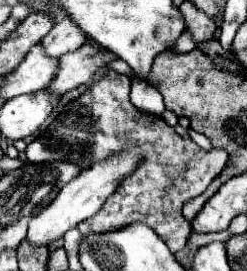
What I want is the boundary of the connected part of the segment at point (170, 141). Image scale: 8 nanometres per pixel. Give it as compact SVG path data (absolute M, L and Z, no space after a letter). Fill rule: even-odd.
M109 71L109 75L95 83L87 93L63 107L45 133L27 145L26 158L31 163L68 160L79 165L93 165L109 155L125 151L131 143L139 145L145 153L143 165L121 183L97 215L79 223L79 231L83 235L109 233L131 223L145 223L159 233L171 253L177 253L185 247L187 237L191 235L191 227L185 227L181 213L183 203L199 197L209 187L209 183L223 171L229 155L223 149L211 149L201 151L197 159L197 145L193 145L191 155L183 163L183 153L189 153L187 141L161 117L135 109L129 101L129 89L131 79L127 75Z

